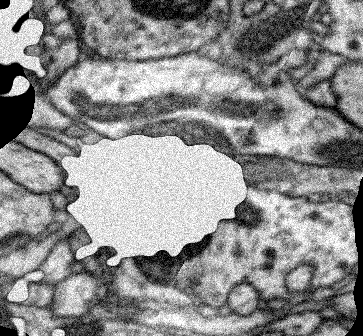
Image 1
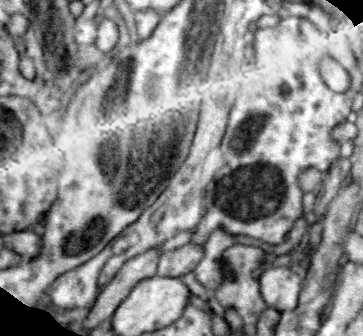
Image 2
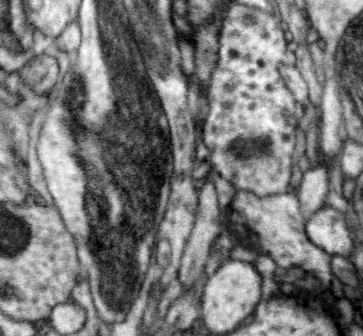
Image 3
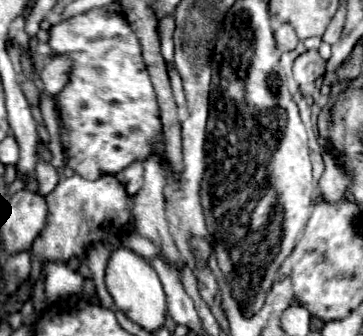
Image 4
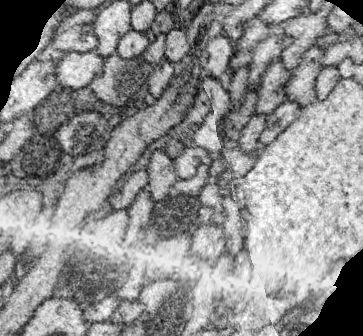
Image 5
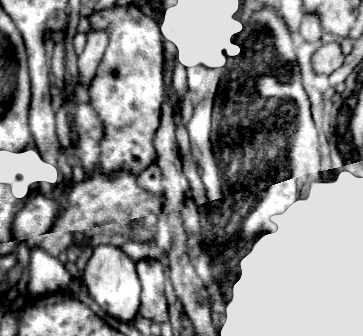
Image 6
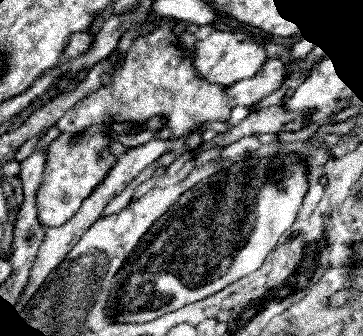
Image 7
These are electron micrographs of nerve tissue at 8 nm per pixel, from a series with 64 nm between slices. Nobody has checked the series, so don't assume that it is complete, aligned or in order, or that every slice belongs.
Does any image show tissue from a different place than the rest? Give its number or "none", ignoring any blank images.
5

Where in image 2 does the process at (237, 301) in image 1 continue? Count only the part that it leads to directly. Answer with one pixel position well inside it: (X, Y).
(344, 133)

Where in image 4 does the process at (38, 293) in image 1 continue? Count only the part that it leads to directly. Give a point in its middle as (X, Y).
(12, 270)

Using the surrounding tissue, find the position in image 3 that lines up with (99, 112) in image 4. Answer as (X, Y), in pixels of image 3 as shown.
(262, 110)

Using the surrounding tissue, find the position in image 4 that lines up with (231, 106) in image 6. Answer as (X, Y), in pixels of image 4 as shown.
(230, 108)

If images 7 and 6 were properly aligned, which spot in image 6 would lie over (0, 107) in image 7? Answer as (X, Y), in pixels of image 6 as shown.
(31, 59)

